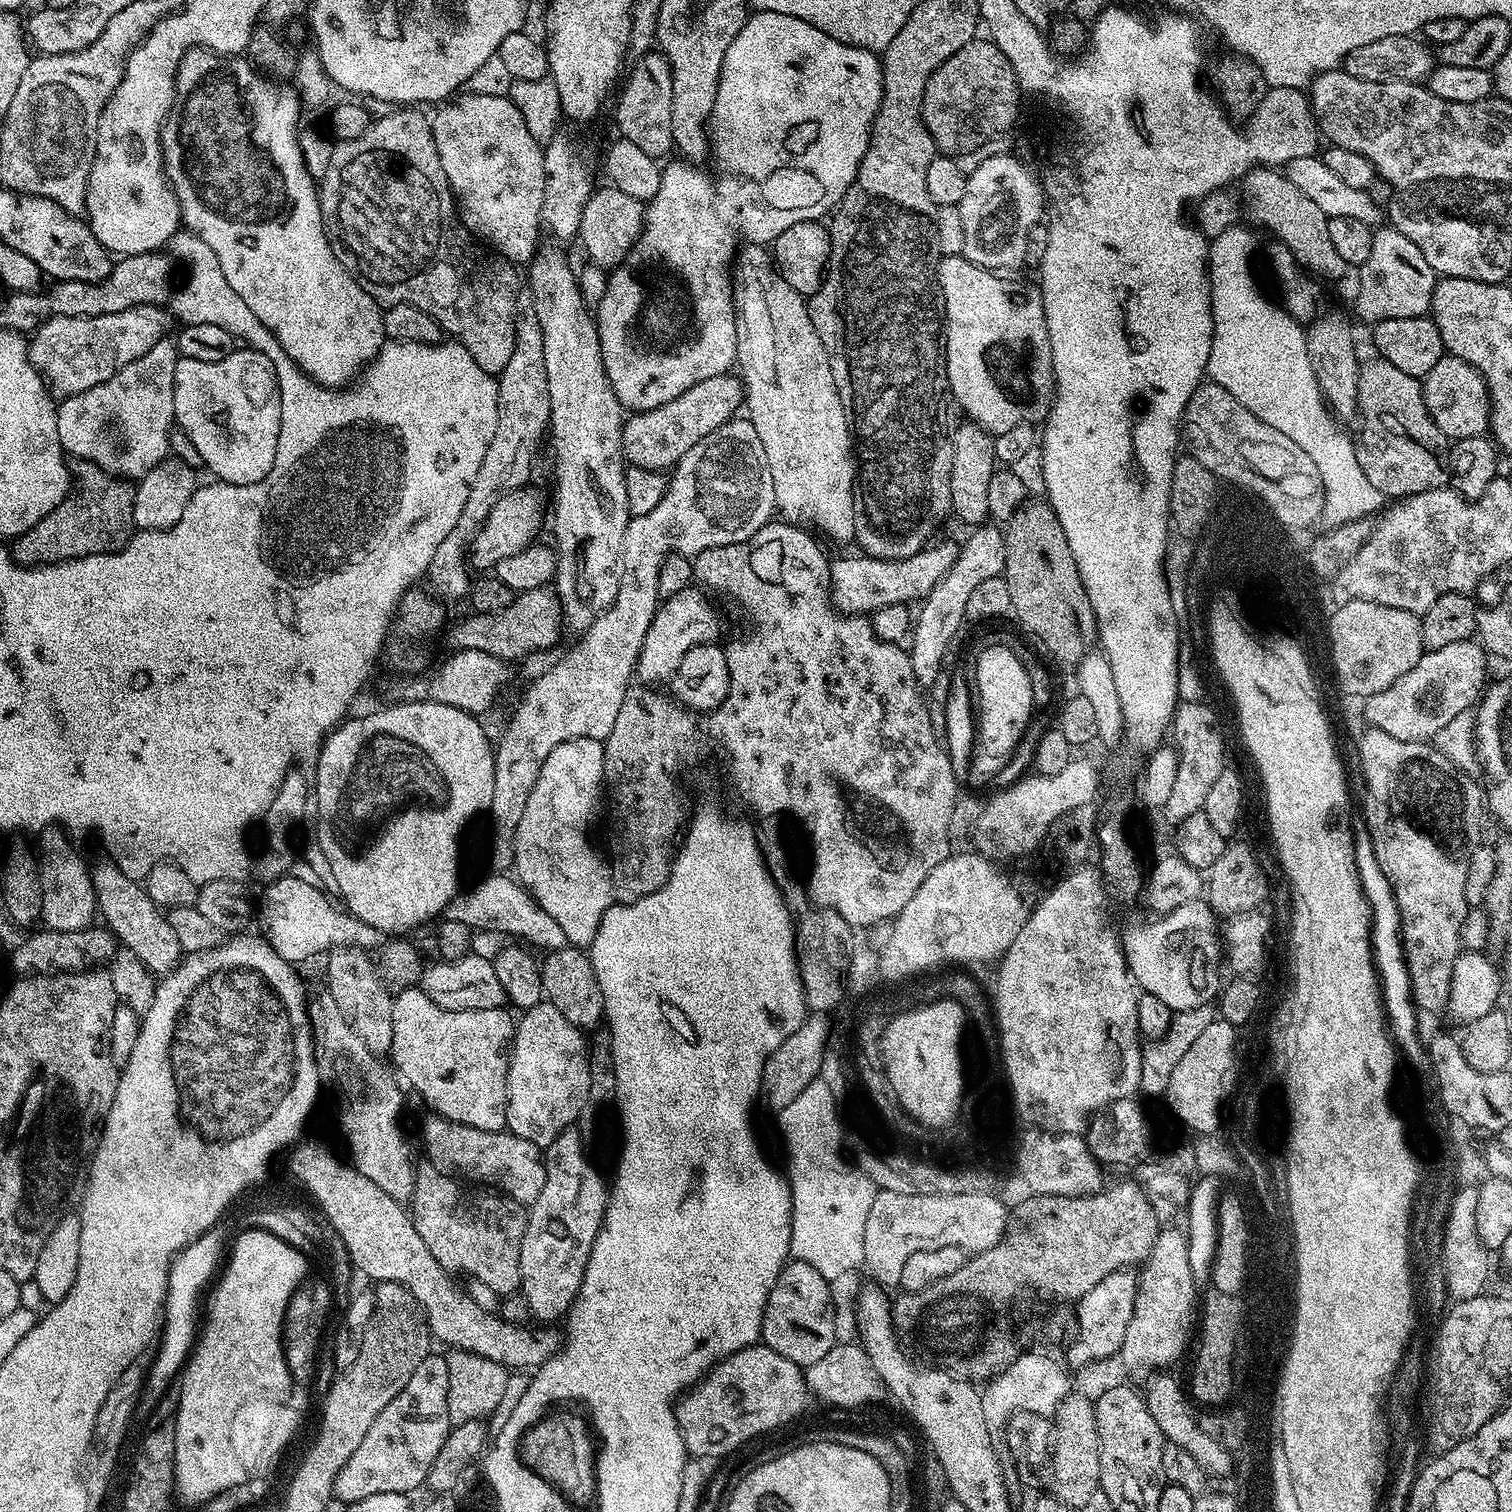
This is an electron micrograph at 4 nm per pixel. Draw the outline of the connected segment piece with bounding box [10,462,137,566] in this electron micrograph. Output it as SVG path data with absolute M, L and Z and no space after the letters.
M80 462L74 468L74 487L66 499L59 504L42 522L38 522L23 536L16 537L10 552L25 566L39 564L61 564L63 560L77 560L103 552L121 552L137 531L134 522L134 498L136 489L129 481L108 475L95 464Z

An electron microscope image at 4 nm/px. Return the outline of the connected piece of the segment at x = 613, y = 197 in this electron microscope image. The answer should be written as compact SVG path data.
M611 186L597 187L582 210L582 222L578 233L578 244L584 247L587 259L605 270L623 264L628 252L636 245L641 230L644 229L645 207L645 201L630 198L630 194L622 194L622 190Z

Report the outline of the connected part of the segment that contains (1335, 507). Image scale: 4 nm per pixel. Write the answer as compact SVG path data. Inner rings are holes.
M1233 228L1211 237L1208 245L1212 345L1207 379L1230 390L1250 414L1262 418L1266 426L1282 430L1286 438L1298 442L1298 446L1310 454L1314 466L1318 466L1318 474L1322 474L1322 520L1325 525L1335 526L1371 517L1371 512L1379 513L1385 507L1386 497L1374 490L1366 474L1362 474L1353 437L1336 425L1337 417L1320 393L1308 353L1305 325L1275 299L1267 300L1258 280L1248 280L1248 276L1244 276L1244 264L1254 264L1254 260L1244 260L1244 252L1248 252L1248 244L1244 244L1244 236L1236 236Z

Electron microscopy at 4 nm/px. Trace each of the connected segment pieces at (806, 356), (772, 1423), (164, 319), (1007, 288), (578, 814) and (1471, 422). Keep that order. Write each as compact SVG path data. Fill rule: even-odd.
M751 242L739 249L734 261L734 299L738 334L736 359L739 375L744 381L746 416L758 430L762 446L766 450L766 462L770 462L776 507L781 513L784 511L788 515L785 517L789 521L813 524L808 526L815 529L821 537L829 536L840 544L847 540L848 543L855 541L854 437L848 412L836 389L828 355L822 346L822 338L818 338L818 330L814 330L814 322L808 313L808 300L798 294L798 290L794 290L794 286L790 286L786 278L782 278L769 249Z
M763 1342L751 1344L720 1361L697 1387L679 1397L674 1411L685 1453L692 1458L728 1456L747 1440L798 1419L808 1398L805 1369L790 1362L790 1358L782 1358Z
M143 304L118 314L97 316L50 316L31 333L28 361L44 377L57 397L74 398L100 384L106 384L118 370L142 358L158 341L165 339L174 325L174 316L167 307Z
M964 255L940 256L936 277L944 310L944 356L948 367L948 390L951 399L973 424L982 426L993 437L1006 434L1020 424L1043 425L1056 396L1054 362L1050 330L1046 330L1046 310L1035 283L1015 280L1015 275L1001 274L970 262Z
M574 738L570 742L562 742L558 746L554 746L554 750L550 750L546 762L542 762L542 770L538 774L538 782L534 782L534 790L530 790L530 798L526 798L526 811L523 812L522 818L518 821L518 830L512 843L514 846L512 863L514 865L515 879L524 885L525 890L536 900L536 904L542 906L542 910L546 910L546 914L550 914L550 918L554 918L554 922L558 922L558 926L562 926L564 939L572 946L591 945L594 934L598 934L598 926L602 922L602 914L614 902L612 894L612 870L609 861L605 859L602 852L602 857L600 857L600 852L592 845L592 836L588 833L592 828L592 823L596 820L596 811L600 808L600 796L602 800L603 784L604 746L601 741L594 738Z
M1445 354L1436 363L1434 370L1423 376L1422 383L1426 410L1430 410L1434 426L1438 426L1438 430L1442 430L1442 434L1447 436L1449 441L1483 437L1489 431L1492 422L1492 400L1488 397L1488 387L1482 374L1478 374L1474 366L1462 362L1462 358Z

